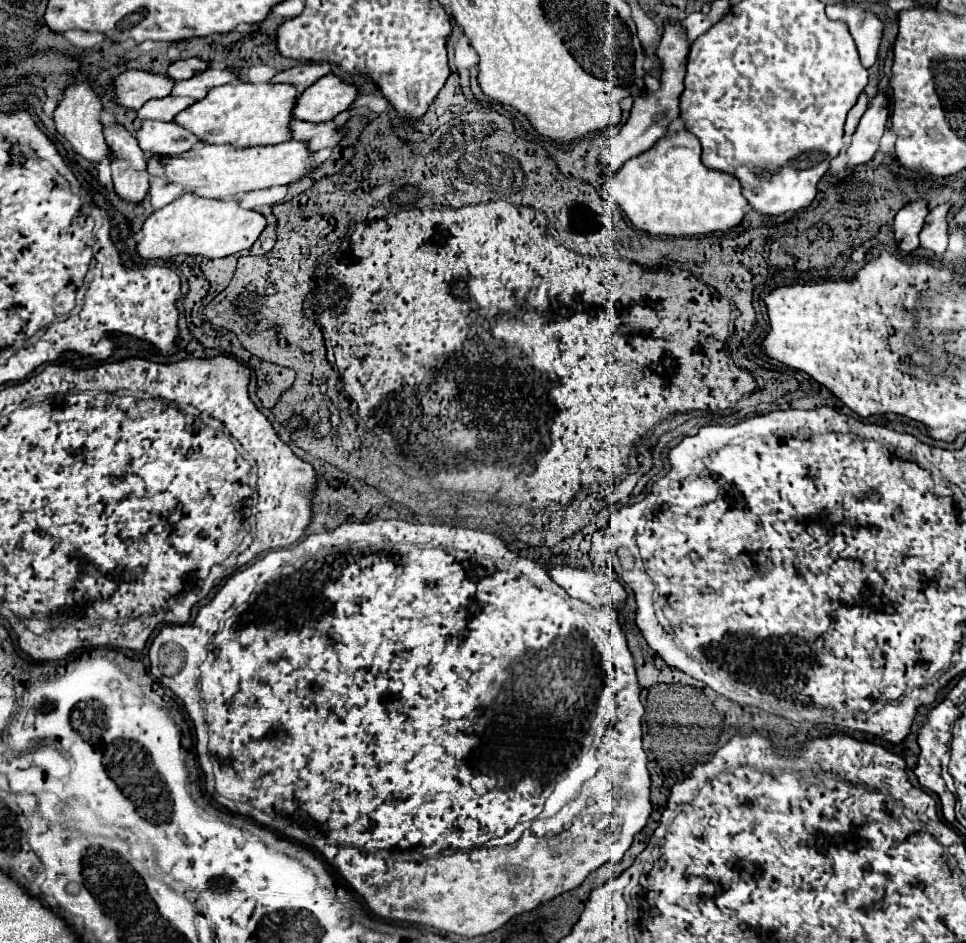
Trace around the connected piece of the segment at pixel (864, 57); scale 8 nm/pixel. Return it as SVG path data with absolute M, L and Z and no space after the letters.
M827 5L827 17L845 21L849 25L849 31L857 43L861 63L863 67L871 67L877 61L877 51L883 35L883 21L871 13L869 9L861 9L859 5Z

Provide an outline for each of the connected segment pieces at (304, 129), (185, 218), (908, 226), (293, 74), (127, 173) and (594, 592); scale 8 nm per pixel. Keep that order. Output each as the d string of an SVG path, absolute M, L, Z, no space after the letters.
M295 119L291 123L291 131L293 131L293 139L307 141L309 147L315 151L333 149L345 137L345 133L341 131L341 125L337 125L335 121L311 123L311 121L297 121Z
M183 193L173 203L157 209L143 225L143 239L137 245L137 253L143 259L165 259L179 253L205 255L209 259L227 257L245 249L251 249L265 229L267 219L263 213L243 209L237 199L215 201L195 193Z
M917 199L905 205L893 219L895 239L899 241L899 249L903 253L911 253L919 247L919 231L923 229L925 217L929 213L929 203L925 199Z
M305 63L287 71L281 71L279 75L275 75L275 79L271 83L295 83L299 89L307 89L311 87L317 79L321 79L323 75L331 73L333 65L331 63Z
M115 125L113 129L111 127L105 127L105 139L107 139L107 145L111 147L113 151L113 159L111 159L111 173L113 173L113 183L115 183L115 191L121 199L125 201L131 201L131 203L139 203L145 193L149 191L149 175L147 175L147 161L143 157L143 151L137 143L135 137L131 137L125 127L121 125Z
M545 565L547 573L555 583L559 583L571 597L587 601L597 607L603 603L619 605L627 599L623 585L605 573L595 573L591 569L575 569L569 565Z

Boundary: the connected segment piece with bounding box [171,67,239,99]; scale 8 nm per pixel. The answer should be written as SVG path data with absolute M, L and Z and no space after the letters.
M209 67L207 71L187 79L187 81L179 81L173 89L171 95L181 95L181 97L193 97L193 99L203 99L213 87L219 87L219 85L227 85L231 81L239 79L239 73L237 71L231 71L231 69L225 69L225 71L219 71L219 69L213 69Z

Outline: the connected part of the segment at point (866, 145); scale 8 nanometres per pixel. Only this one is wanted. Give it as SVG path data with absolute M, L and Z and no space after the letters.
M877 91L853 135L851 147L847 151L849 165L861 165L871 161L871 157L879 149L879 139L883 135L887 117L889 117L889 95L887 91Z

